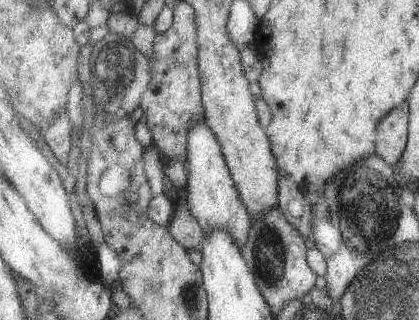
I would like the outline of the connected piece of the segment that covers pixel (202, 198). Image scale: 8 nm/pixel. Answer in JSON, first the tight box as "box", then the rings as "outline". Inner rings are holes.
{"box":[182,120,252,250],"outline":[[[206,120],[200,121],[189,133],[187,164],[189,180],[182,195],[183,203],[197,217],[205,235],[215,229],[228,229],[243,250],[252,229],[250,212],[234,184],[221,143]]]}

